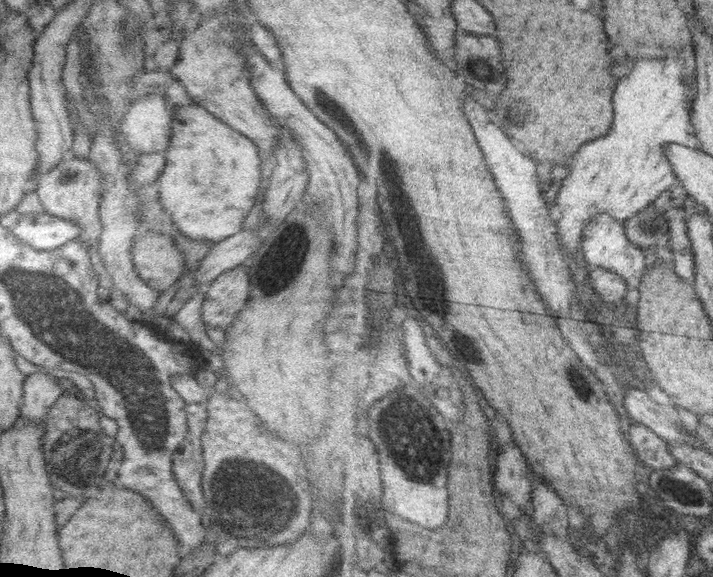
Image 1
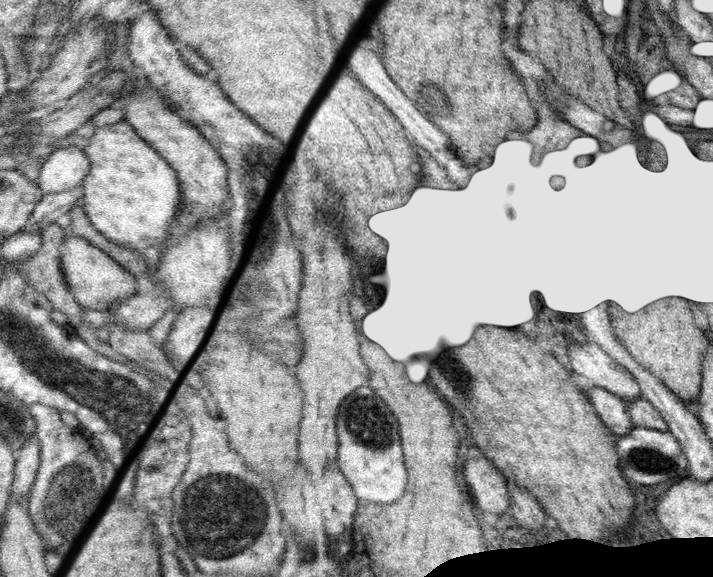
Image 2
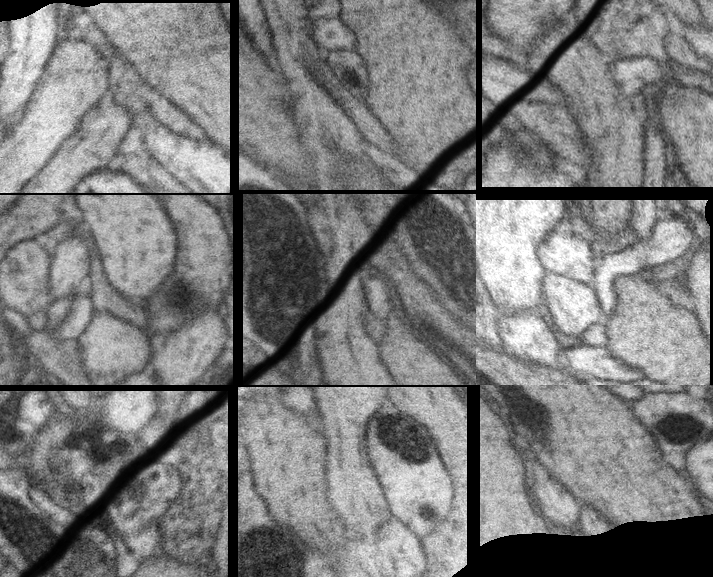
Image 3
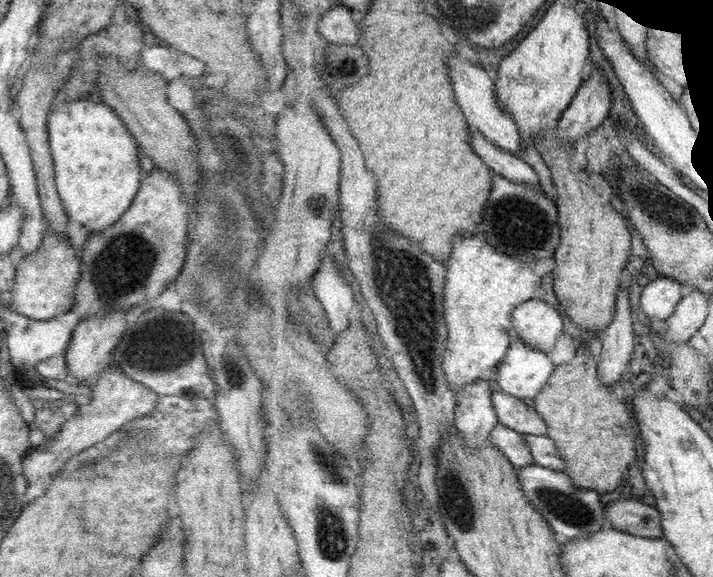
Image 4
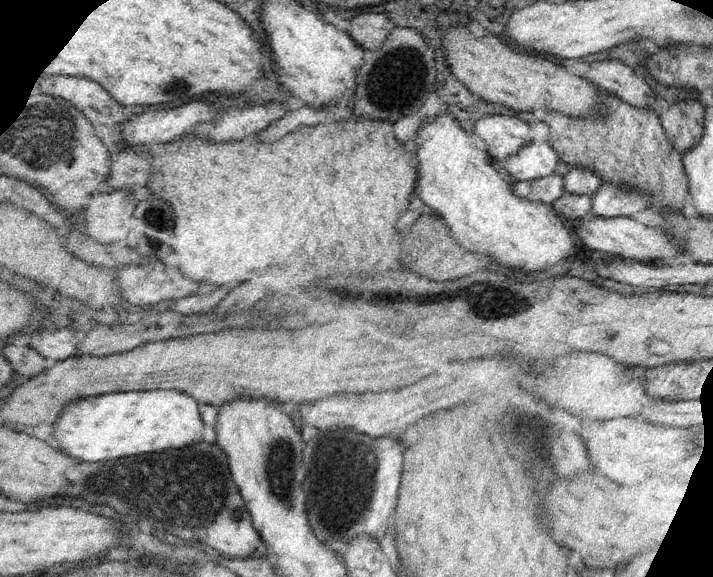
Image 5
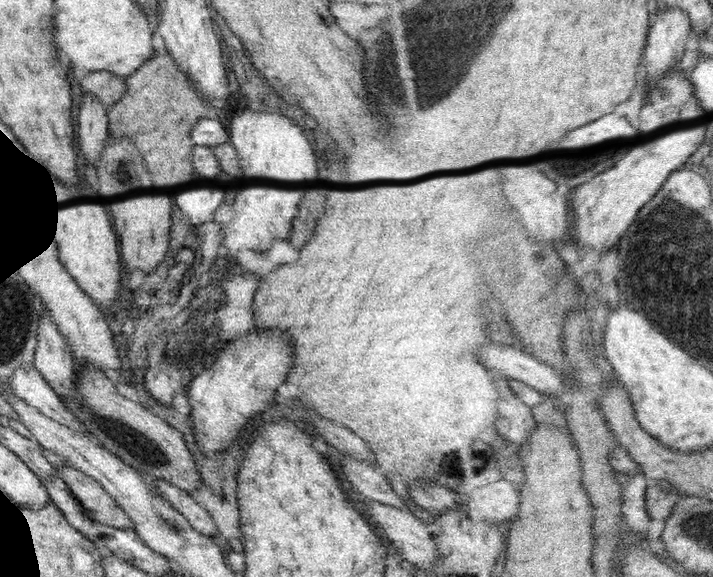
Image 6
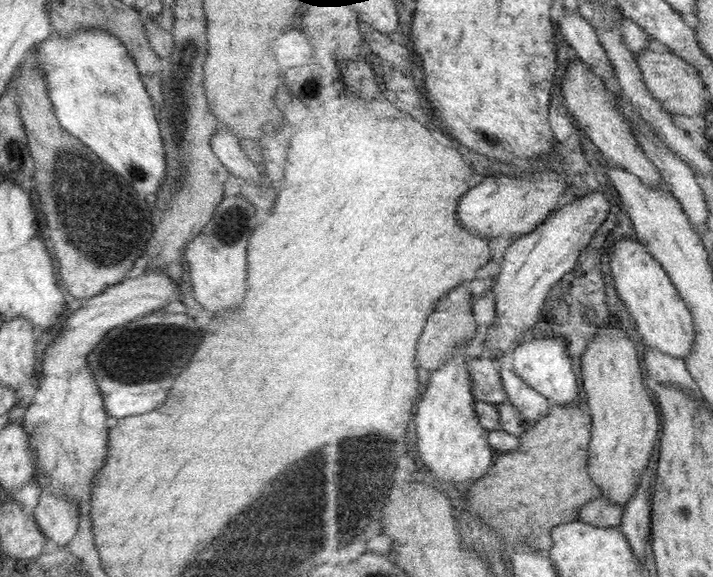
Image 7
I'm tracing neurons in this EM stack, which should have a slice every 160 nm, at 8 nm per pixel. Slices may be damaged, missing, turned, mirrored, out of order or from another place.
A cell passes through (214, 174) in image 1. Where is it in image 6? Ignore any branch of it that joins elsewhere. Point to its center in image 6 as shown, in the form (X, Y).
(680, 404)

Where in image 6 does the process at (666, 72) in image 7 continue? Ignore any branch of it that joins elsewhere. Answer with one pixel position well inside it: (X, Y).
(100, 507)

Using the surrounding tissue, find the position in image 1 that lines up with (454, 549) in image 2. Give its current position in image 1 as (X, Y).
(482, 574)

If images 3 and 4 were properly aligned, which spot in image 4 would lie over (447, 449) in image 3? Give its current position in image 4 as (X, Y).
(370, 485)

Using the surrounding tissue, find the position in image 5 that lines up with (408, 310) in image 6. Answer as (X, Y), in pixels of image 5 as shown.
(313, 268)

